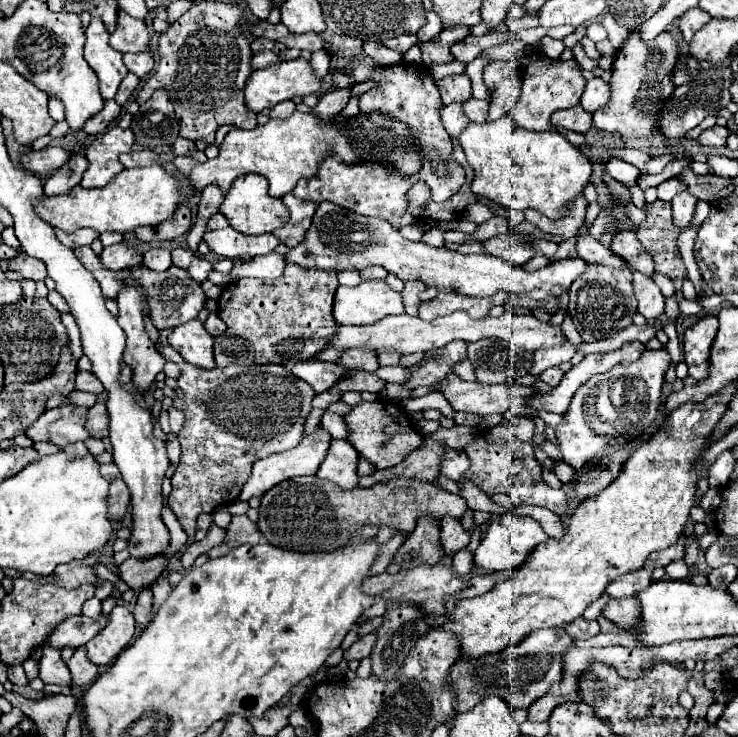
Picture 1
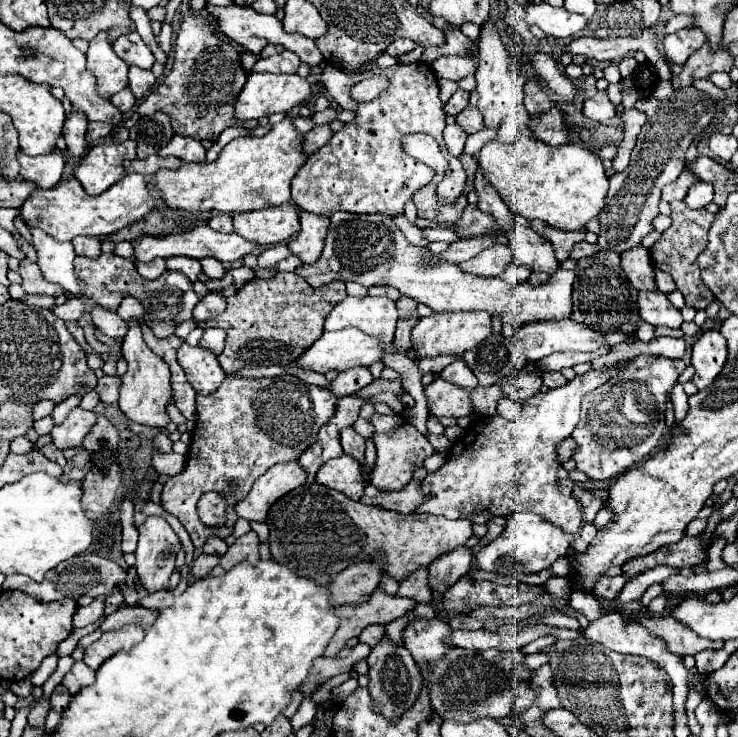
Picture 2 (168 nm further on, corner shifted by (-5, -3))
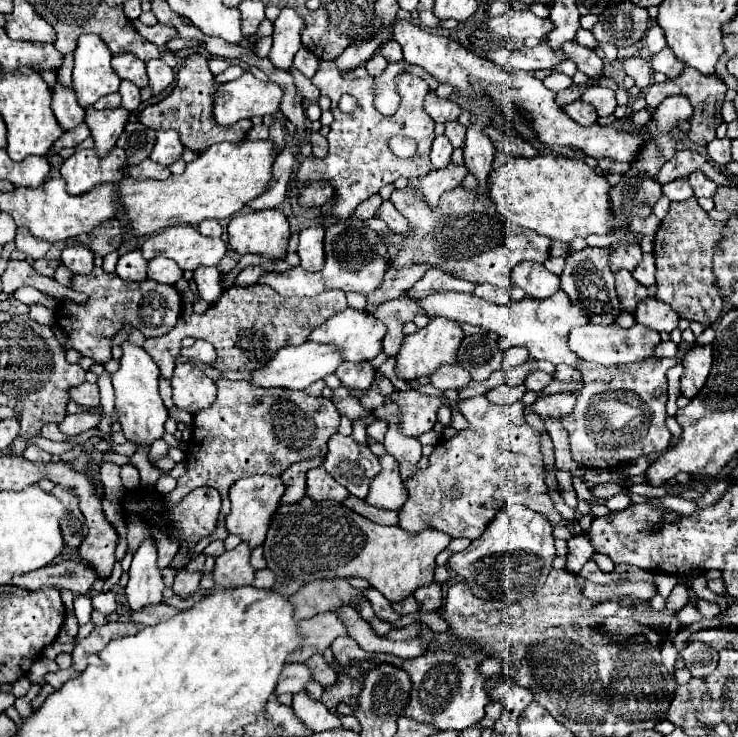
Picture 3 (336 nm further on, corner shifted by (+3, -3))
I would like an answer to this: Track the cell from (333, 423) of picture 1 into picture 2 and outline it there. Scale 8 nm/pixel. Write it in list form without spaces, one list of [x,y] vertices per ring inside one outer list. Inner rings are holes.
[[[347,427],[341,431],[341,445],[343,445],[345,455],[351,455],[353,459],[357,459],[361,467],[363,483],[367,483],[371,477],[371,469],[365,465],[365,439],[353,427]]]

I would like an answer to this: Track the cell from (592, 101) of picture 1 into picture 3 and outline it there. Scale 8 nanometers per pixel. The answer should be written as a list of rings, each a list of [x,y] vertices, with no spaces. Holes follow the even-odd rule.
[[[581,99],[565,105],[565,111],[569,113],[569,117],[573,117],[577,123],[581,125],[593,125],[599,121],[599,115],[597,115],[597,109],[591,105],[591,103],[585,103]]]

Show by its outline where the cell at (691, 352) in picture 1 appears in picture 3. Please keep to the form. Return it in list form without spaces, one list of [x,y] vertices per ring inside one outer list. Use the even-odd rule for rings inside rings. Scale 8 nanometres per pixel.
[[[693,345],[685,353],[681,365],[685,367],[681,375],[681,393],[691,399],[707,381],[711,369],[711,345]]]

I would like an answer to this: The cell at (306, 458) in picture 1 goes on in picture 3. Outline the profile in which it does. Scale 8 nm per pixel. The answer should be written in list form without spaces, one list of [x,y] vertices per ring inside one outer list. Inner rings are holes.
[[[253,475],[253,477],[233,483],[231,493],[229,493],[231,513],[225,519],[229,533],[241,535],[243,541],[247,541],[251,549],[263,545],[265,533],[269,529],[269,517],[273,515],[273,509],[277,509],[283,493],[285,493],[285,485],[281,477],[275,477],[275,475]]]

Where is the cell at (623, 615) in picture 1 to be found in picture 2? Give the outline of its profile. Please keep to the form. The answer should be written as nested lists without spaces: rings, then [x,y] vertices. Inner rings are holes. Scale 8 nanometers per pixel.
[[[635,615],[631,617],[639,623],[643,623],[651,633],[659,635],[667,641],[667,647],[677,655],[695,655],[701,649],[711,649],[711,641],[705,641],[703,637],[697,637],[697,633],[691,633],[691,629],[685,629],[679,621],[673,621],[669,615]]]

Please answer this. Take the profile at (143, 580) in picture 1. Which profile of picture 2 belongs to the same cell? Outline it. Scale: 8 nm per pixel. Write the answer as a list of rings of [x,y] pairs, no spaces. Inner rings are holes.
[[[83,553],[83,555],[77,555],[77,557],[71,557],[71,559],[63,561],[55,569],[51,569],[41,583],[29,579],[25,575],[9,575],[9,577],[5,577],[3,589],[19,589],[23,593],[29,593],[31,597],[37,597],[39,601],[49,603],[49,601],[59,601],[59,599],[65,599],[65,597],[79,599],[83,595],[95,599],[95,597],[111,593],[115,583],[125,583],[125,579],[127,579],[127,571],[123,571],[115,561],[109,561],[101,555]]]

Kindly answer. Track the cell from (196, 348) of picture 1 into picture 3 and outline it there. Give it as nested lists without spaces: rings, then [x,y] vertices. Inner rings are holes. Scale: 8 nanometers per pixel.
[[[177,363],[171,385],[173,403],[189,413],[207,409],[215,401],[215,383],[195,363]]]

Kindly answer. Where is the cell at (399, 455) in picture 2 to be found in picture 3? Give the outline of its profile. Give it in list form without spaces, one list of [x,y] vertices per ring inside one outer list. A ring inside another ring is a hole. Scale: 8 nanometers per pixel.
[[[383,455],[379,457],[379,463],[381,463],[381,471],[371,479],[367,501],[369,505],[399,511],[407,499],[407,489],[399,477],[397,461],[391,455]]]

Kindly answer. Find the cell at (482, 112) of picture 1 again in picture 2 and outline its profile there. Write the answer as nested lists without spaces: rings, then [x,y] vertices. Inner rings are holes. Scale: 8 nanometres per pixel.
[[[467,107],[463,113],[459,113],[455,117],[455,123],[461,129],[465,129],[465,133],[469,133],[469,135],[483,129],[483,117],[481,117],[481,113],[475,107]]]

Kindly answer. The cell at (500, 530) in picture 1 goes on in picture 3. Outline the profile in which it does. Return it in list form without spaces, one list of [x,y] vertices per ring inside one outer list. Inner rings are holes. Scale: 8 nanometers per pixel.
[[[505,505],[479,539],[471,541],[465,551],[459,551],[449,559],[449,567],[469,581],[477,597],[515,603],[523,601],[525,595],[537,591],[545,583],[553,559],[555,537],[551,521],[529,507]]]

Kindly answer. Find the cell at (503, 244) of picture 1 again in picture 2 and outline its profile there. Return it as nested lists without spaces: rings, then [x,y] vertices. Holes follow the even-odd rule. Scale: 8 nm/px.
[[[491,245],[485,251],[481,251],[479,255],[475,255],[473,259],[461,263],[461,269],[465,269],[465,273],[473,273],[475,277],[499,277],[507,265],[511,265],[513,261],[513,253],[509,249],[509,245]]]

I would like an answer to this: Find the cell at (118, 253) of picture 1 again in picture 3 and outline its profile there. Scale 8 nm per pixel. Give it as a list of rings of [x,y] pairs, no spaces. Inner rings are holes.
[[[177,225],[151,235],[141,251],[147,261],[163,255],[173,259],[181,269],[195,271],[199,265],[217,265],[227,253],[227,243],[201,235],[197,227]]]

